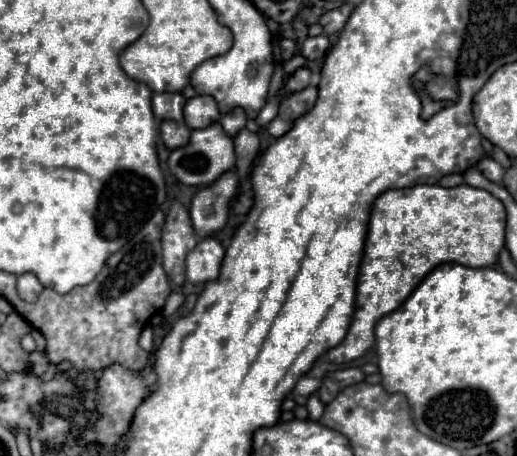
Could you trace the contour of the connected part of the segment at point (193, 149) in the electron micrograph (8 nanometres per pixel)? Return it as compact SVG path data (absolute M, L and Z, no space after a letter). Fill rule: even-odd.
M212 123L208 129L196 129L192 131L192 137L186 147L174 149L168 157L168 169L170 173L182 181L184 185L210 185L216 181L222 173L232 169L236 163L234 153L234 139L228 137L220 123Z

